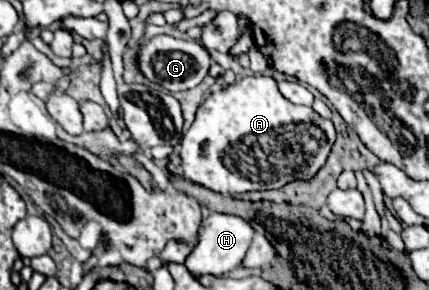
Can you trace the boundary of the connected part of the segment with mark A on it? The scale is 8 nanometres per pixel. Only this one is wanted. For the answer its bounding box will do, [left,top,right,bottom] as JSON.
[180,75,336,195]

